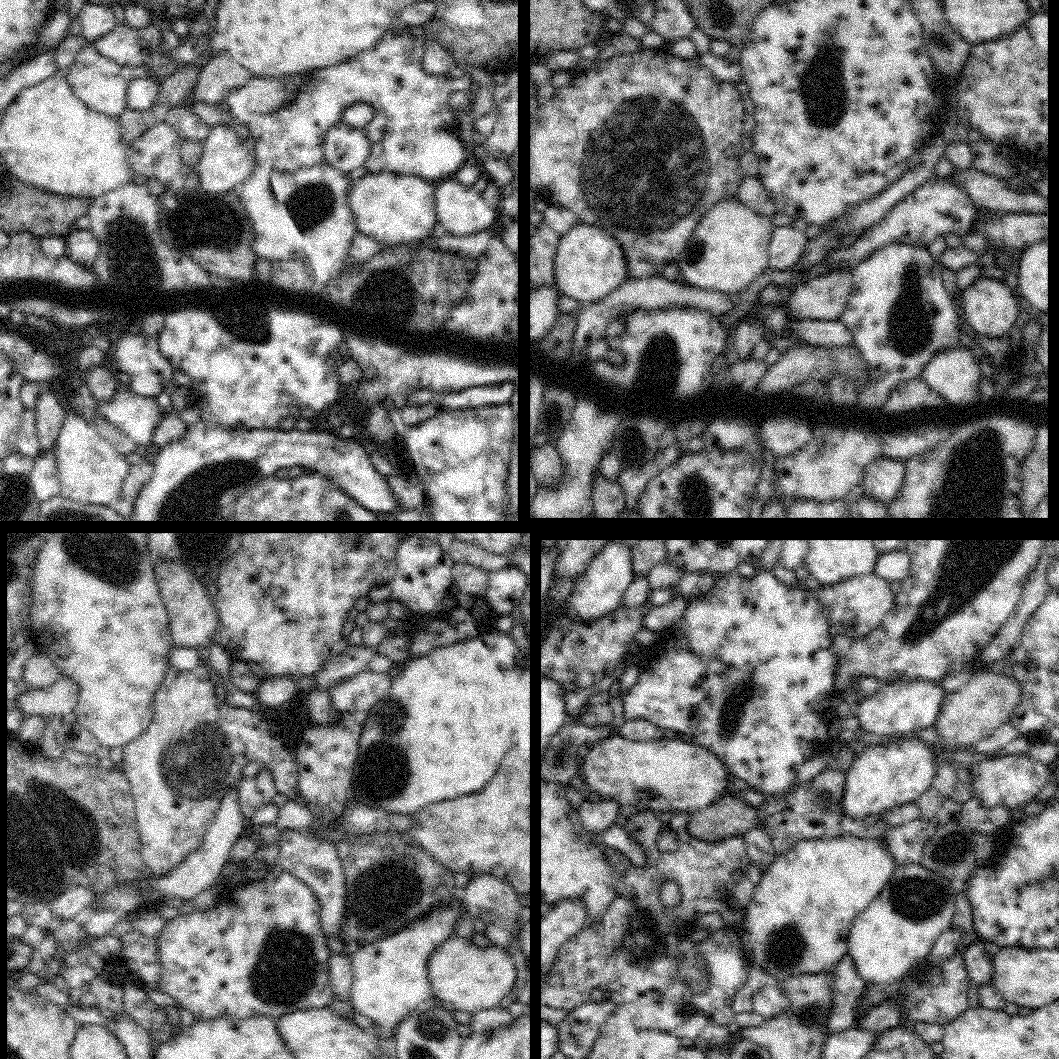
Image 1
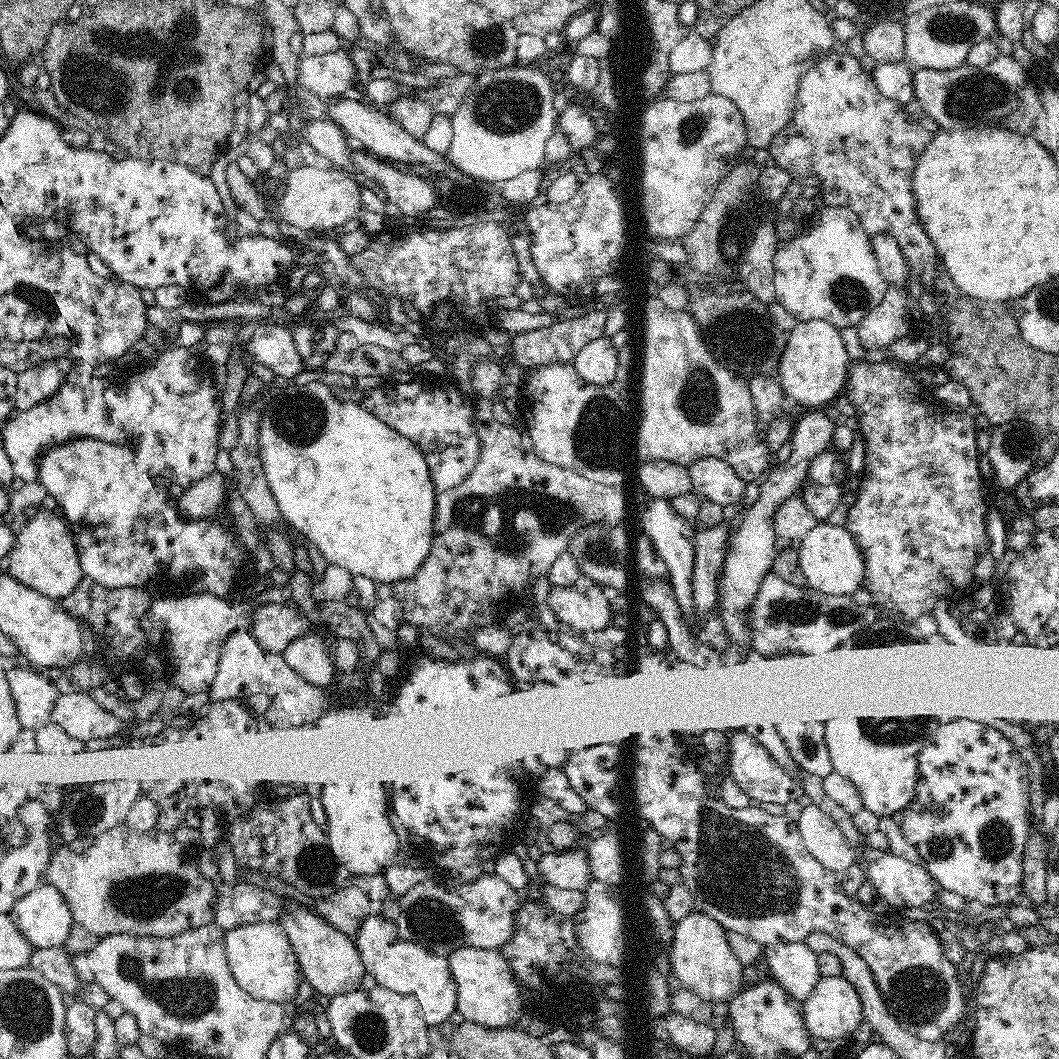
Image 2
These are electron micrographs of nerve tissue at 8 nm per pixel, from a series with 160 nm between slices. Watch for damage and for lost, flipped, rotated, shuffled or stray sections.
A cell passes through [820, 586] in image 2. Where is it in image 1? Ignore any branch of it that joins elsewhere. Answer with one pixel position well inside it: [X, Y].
[588, 264]

